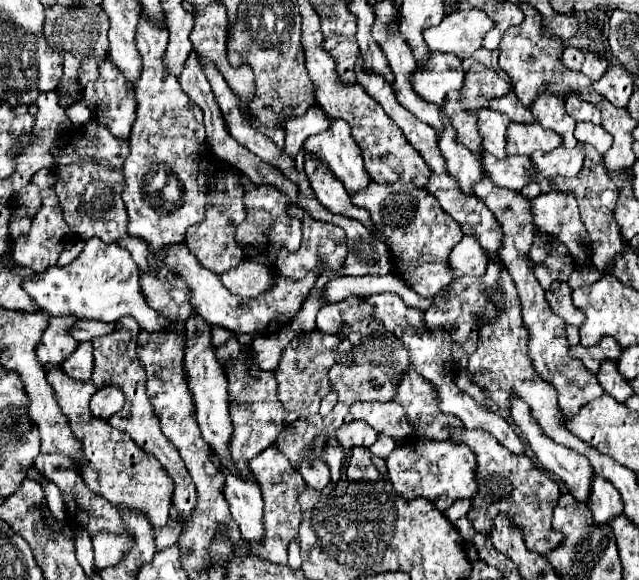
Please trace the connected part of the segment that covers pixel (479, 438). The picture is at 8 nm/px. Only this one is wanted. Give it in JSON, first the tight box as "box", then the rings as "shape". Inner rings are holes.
{"box":[451,428,563,554],"shape":[[[453,428],[451,440],[469,446],[477,458],[475,476],[479,488],[471,498],[471,508],[467,512],[467,518],[477,532],[491,536],[497,514],[505,514],[513,526],[521,528],[525,546],[529,550],[543,554],[559,546],[563,536],[551,528],[551,512],[561,496],[557,480],[553,480],[545,470],[539,470],[529,456],[513,456],[513,452],[509,452],[507,448],[501,448],[501,444],[497,444],[497,440],[493,440],[485,430]]]}

